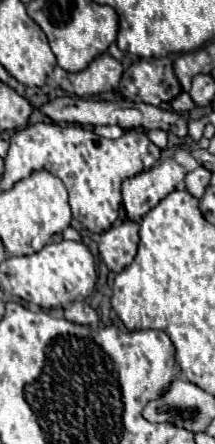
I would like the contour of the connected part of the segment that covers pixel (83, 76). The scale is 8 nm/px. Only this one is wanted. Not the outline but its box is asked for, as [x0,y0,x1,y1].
[52,55,122,97]

